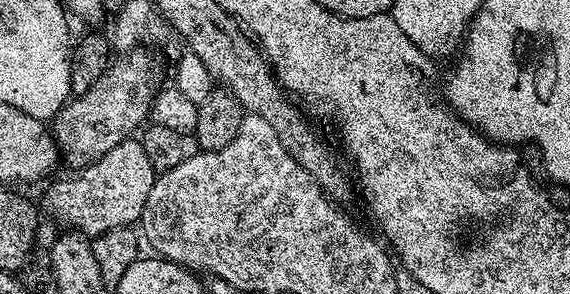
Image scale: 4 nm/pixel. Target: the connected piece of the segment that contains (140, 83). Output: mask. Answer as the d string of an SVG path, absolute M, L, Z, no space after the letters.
M144 49L126 53L122 62L114 61L106 74L87 92L70 97L61 111L51 119L51 133L57 140L60 157L70 166L70 171L80 172L93 162L98 162L115 144L134 133L133 129L144 118L148 119L155 97L153 62Z

